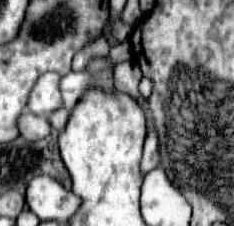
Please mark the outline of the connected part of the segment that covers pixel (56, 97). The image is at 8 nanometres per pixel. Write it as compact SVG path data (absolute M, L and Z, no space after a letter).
M44 73L30 93L28 109L36 115L44 115L54 113L58 107L62 107L62 95L58 91L58 83L60 83L58 73Z

